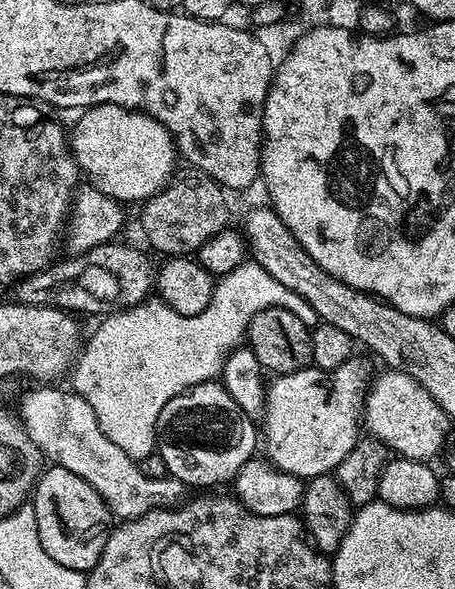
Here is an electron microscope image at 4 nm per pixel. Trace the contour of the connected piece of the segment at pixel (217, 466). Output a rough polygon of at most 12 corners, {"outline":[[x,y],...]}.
{"outline":[[224,383],[163,406],[156,451],[209,490],[254,459],[259,428]]}

